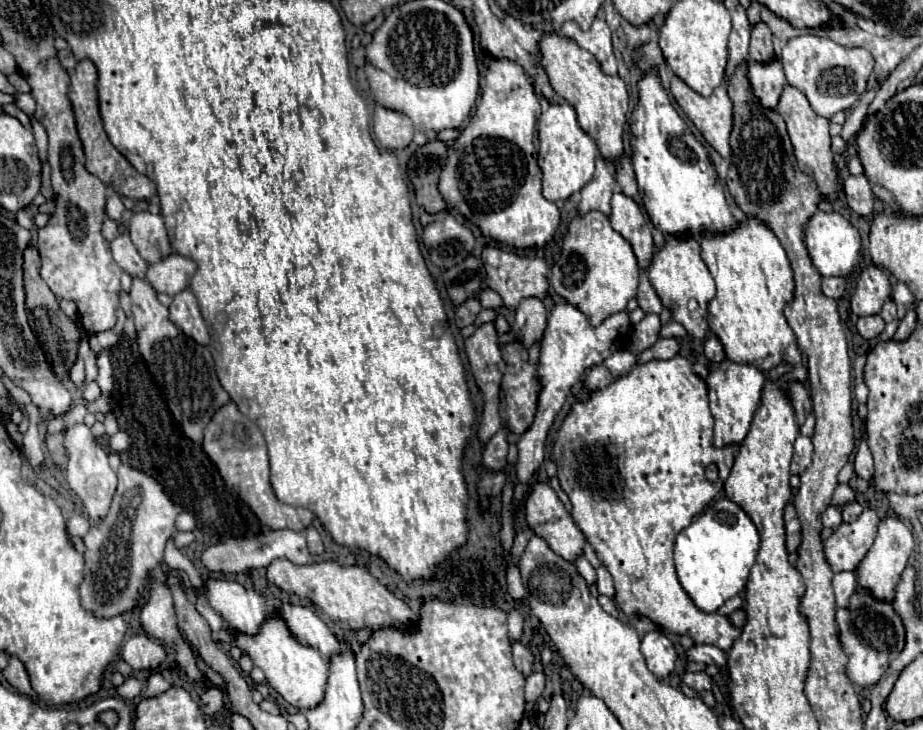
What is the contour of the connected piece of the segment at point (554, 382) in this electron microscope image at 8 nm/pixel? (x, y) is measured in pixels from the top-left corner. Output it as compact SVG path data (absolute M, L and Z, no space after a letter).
M560 302L552 308L552 312L548 316L546 332L544 332L542 342L540 342L538 376L540 376L542 392L538 398L538 412L536 412L534 424L520 436L520 442L518 442L520 456L516 462L518 480L514 484L514 496L512 496L514 510L518 510L522 506L524 498L528 494L528 488L530 488L530 480L532 480L534 472L540 468L540 464L544 462L544 446L546 446L548 430L552 428L558 412L564 408L568 396L572 394L572 388L580 382L580 378L584 376L584 372L588 368L592 368L594 364L600 364L602 360L606 360L614 352L622 350L624 344L628 342L628 336L630 336L628 312L612 314L602 324L592 326L590 318L568 302Z

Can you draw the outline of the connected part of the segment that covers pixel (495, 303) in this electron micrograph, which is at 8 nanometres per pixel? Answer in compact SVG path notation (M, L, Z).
M486 288L486 290L480 294L480 304L482 304L484 308L494 308L494 310L498 310L498 308L504 306L502 298L500 298L494 290L490 290L490 288Z

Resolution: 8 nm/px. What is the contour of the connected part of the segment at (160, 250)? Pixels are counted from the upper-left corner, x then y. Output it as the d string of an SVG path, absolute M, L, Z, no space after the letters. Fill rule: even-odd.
M136 212L130 218L128 232L130 232L132 244L138 248L140 256L146 262L162 260L164 256L172 254L162 216L156 216L150 212Z

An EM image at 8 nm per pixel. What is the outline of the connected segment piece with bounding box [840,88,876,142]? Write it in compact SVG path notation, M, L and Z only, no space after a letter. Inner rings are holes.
M874 88L874 90L868 90L868 92L862 96L860 106L856 106L856 108L852 110L852 114L846 118L846 122L844 122L844 126L842 126L842 132L840 132L840 136L842 136L844 142L848 142L852 136L856 136L858 130L862 128L862 122L864 122L864 118L866 118L866 110L868 110L868 104L872 102L874 94L876 94L876 88Z

